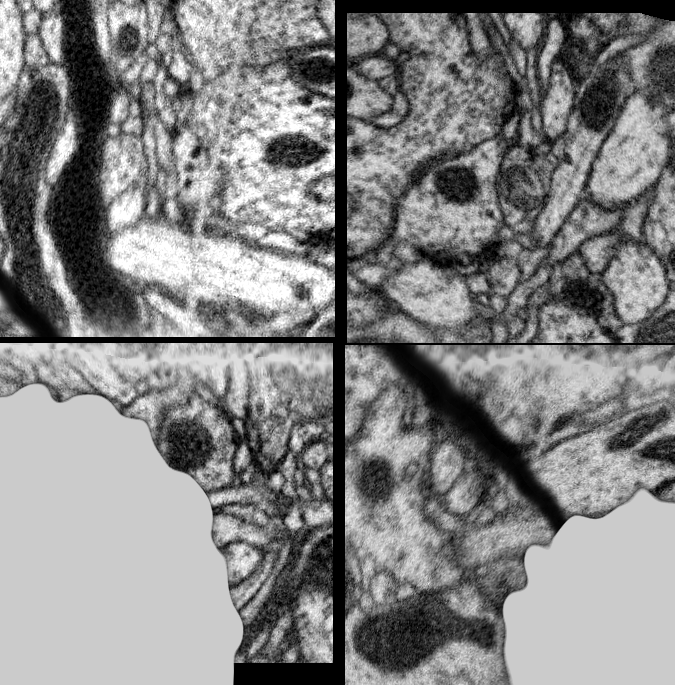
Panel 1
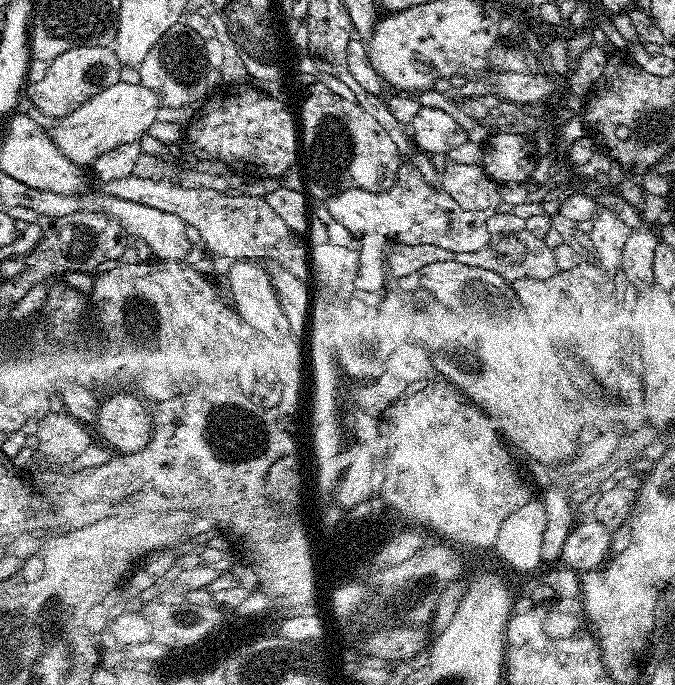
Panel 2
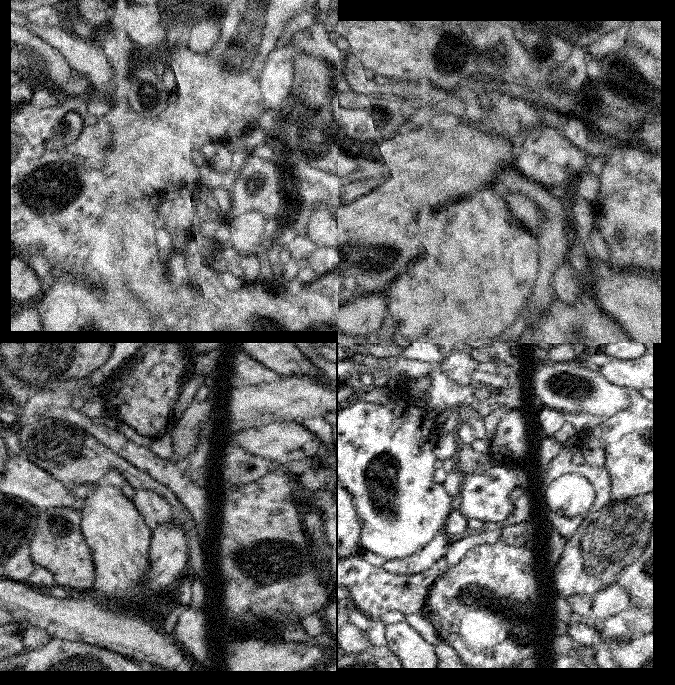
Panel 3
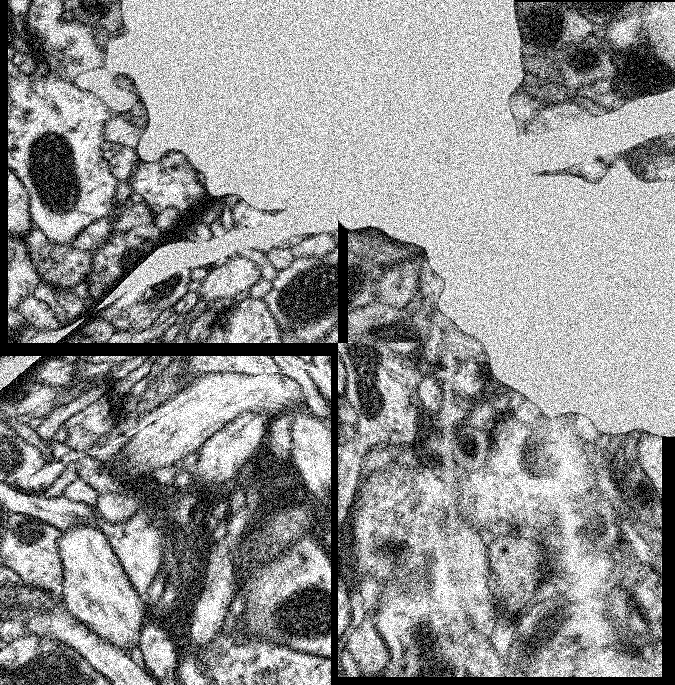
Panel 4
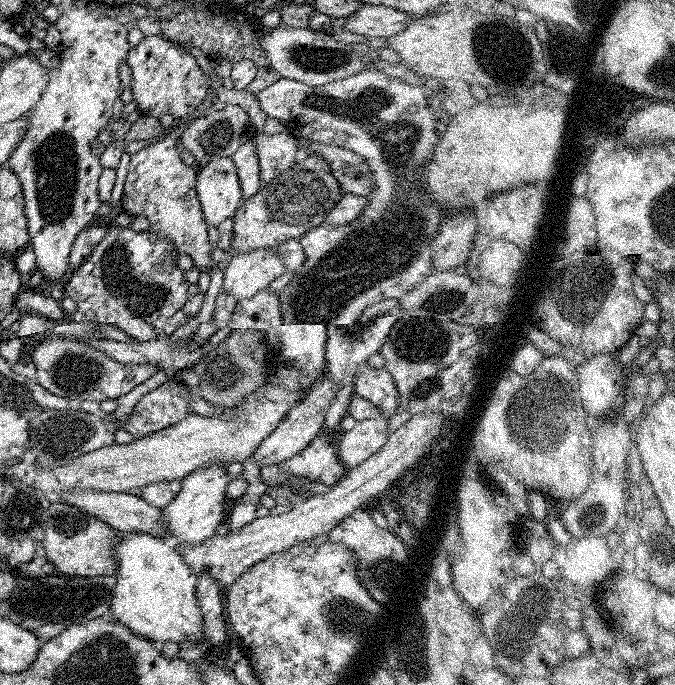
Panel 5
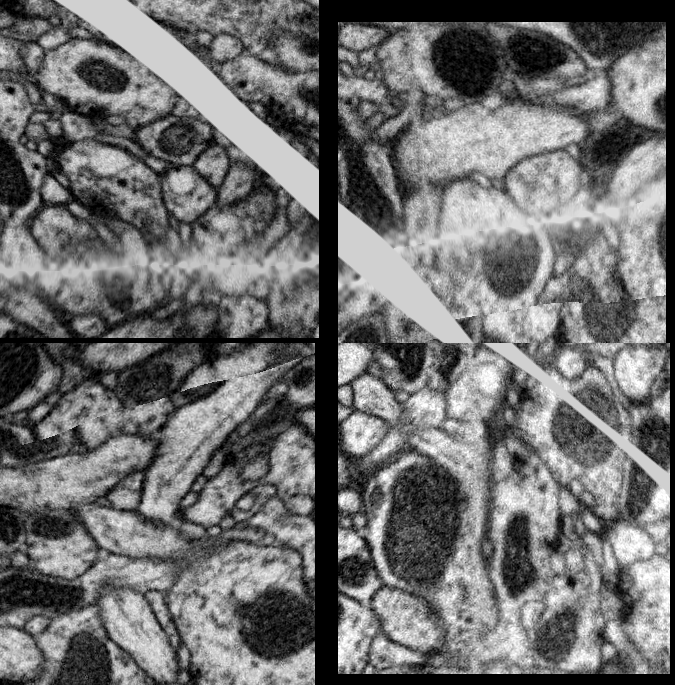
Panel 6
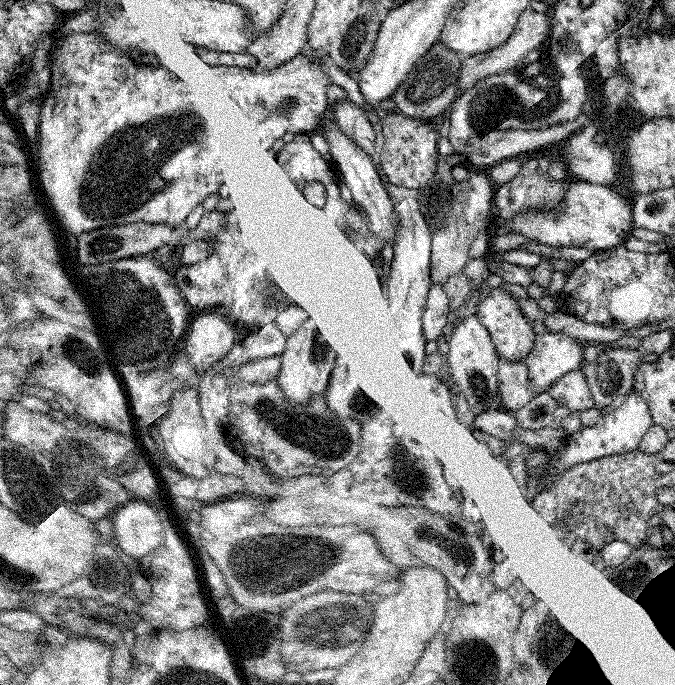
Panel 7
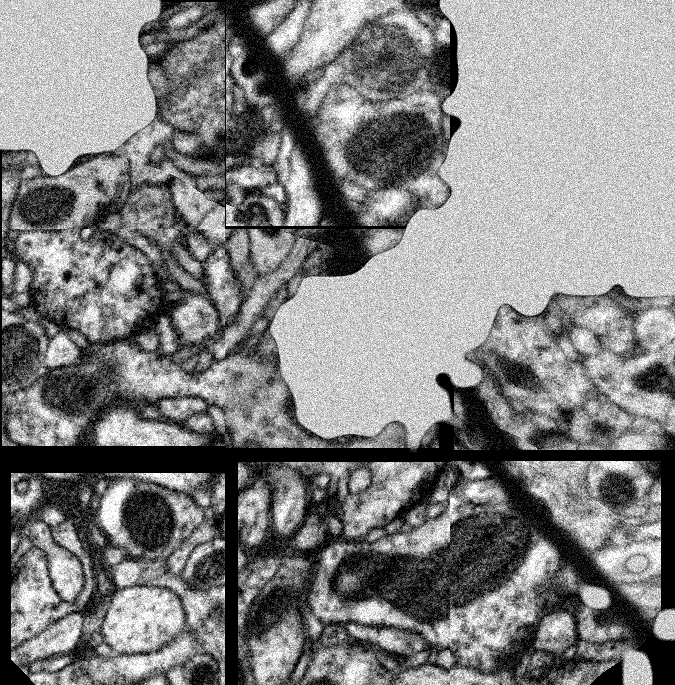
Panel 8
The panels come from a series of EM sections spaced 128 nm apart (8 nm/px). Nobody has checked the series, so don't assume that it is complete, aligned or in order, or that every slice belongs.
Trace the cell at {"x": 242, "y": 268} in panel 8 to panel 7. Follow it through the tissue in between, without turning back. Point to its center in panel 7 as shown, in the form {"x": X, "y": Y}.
{"x": 515, "y": 394}

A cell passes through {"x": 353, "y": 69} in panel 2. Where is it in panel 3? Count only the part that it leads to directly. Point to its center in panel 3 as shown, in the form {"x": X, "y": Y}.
{"x": 436, "y": 549}

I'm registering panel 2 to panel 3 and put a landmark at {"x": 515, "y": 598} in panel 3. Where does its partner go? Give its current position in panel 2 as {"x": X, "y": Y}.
{"x": 347, "y": 166}

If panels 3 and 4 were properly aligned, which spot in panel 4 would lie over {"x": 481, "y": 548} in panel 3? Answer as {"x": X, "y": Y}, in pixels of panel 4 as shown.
{"x": 148, "y": 225}

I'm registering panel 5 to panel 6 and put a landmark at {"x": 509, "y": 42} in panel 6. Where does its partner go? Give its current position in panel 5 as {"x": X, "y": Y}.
{"x": 543, "y": 28}

